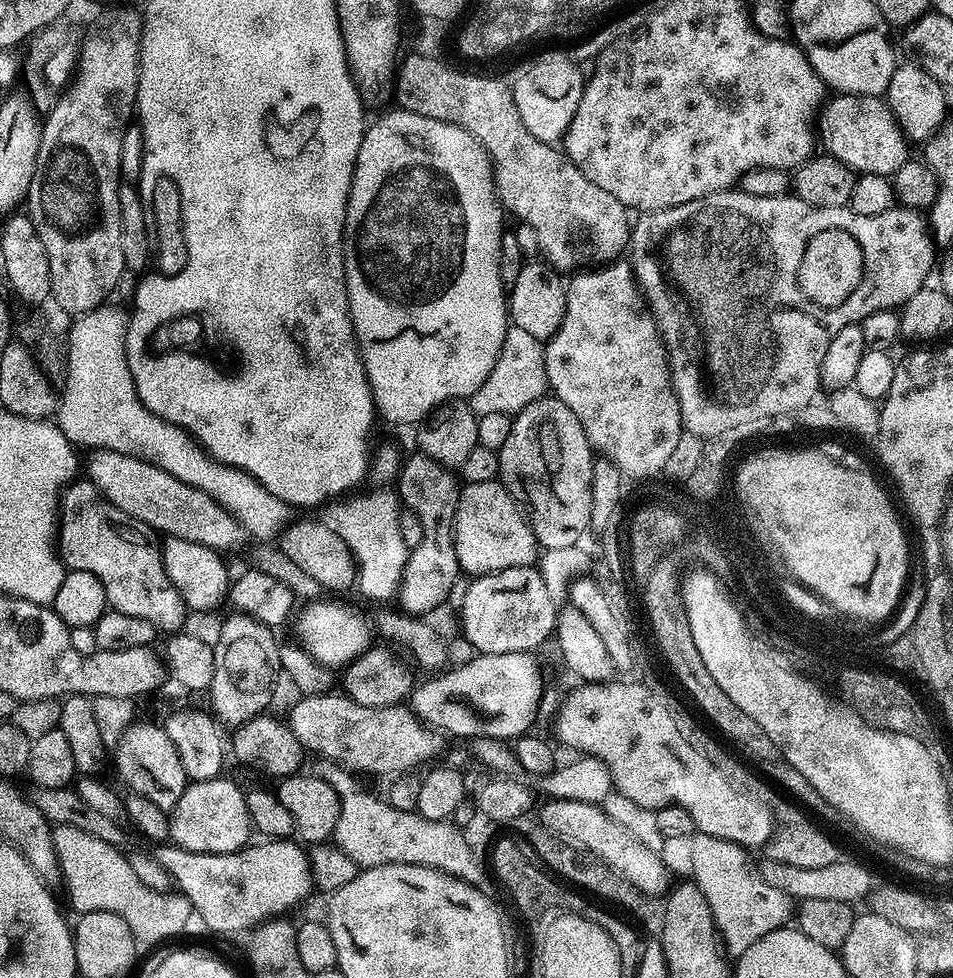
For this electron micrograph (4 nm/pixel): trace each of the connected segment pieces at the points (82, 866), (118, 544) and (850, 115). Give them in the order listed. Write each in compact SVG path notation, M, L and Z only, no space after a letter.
M61 824L53 827L52 842L56 851L56 858L60 863L62 883L68 887L68 900L77 908L77 913L109 912L118 914L130 926L137 945L160 944L171 936L176 936L188 924L188 916L193 915L192 906L185 896L176 894L170 900L163 893L150 890L142 882L138 882L138 874L130 866L127 855L117 845L102 842L102 838L94 838L94 834L86 834L74 826Z
M77 478L61 491L58 497L58 531L54 537L54 545L60 557L60 563L70 572L86 570L86 574L94 574L98 582L106 590L109 605L122 614L134 614L134 618L146 618L157 630L164 634L172 634L184 620L186 609L184 599L170 582L164 569L164 558L159 543L152 541L153 529L133 516L127 516L118 506L105 500L100 492L87 478Z
M833 95L833 100L818 112L818 140L825 144L827 155L847 164L857 173L891 177L910 159L909 141L887 103L878 96Z

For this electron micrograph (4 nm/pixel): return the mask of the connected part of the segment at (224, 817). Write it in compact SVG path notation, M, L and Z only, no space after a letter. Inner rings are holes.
M224 779L197 780L189 783L188 787L184 789L182 798L178 798L178 802L170 809L168 834L171 843L191 852L222 854L223 852L238 852L253 839L251 836L254 836L254 829L246 806L245 789L240 789L232 780Z

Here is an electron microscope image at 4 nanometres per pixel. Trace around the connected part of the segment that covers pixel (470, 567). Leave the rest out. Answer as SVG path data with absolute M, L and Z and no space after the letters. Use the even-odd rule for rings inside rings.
M499 479L490 482L474 482L464 484L460 489L456 520L452 523L452 540L456 543L456 557L465 573L472 572L473 577L488 576L491 572L501 572L511 568L531 568L537 562L538 545L536 535L525 509L509 494L508 489Z

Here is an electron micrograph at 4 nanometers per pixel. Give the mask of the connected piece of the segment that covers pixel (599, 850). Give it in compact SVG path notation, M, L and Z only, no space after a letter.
M545 799L540 808L538 823L550 830L556 837L568 841L569 845L587 850L597 856L603 864L612 867L613 873L622 875L649 898L663 897L669 891L668 868L663 855L650 850L630 830L626 830L614 818L610 818L600 804L587 804L582 801Z

